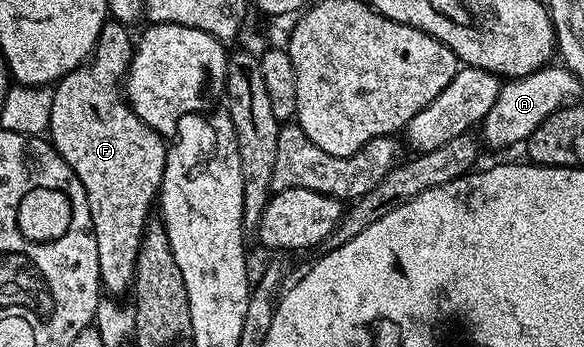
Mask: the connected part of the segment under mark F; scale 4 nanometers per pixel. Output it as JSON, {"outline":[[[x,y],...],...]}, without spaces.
{"outline":[[[108,19],[103,24],[101,34],[97,38],[95,48],[91,51],[89,59],[82,66],[73,69],[69,74],[62,76],[53,88],[53,110],[49,114],[49,143],[55,147],[57,154],[64,160],[73,170],[73,174],[77,174],[77,178],[81,182],[81,186],[87,191],[87,201],[89,202],[89,214],[93,222],[93,230],[97,238],[97,262],[99,263],[99,282],[104,289],[107,288],[111,292],[123,292],[132,287],[135,279],[135,263],[137,262],[137,254],[141,246],[141,238],[143,230],[147,227],[152,219],[151,208],[156,207],[159,189],[163,187],[163,175],[165,174],[165,162],[167,161],[168,145],[165,143],[164,137],[152,130],[148,124],[141,122],[141,118],[137,118],[137,114],[131,109],[131,105],[125,99],[125,77],[129,66],[131,65],[131,53],[133,51],[133,36],[131,40],[132,29],[126,24]]]}

